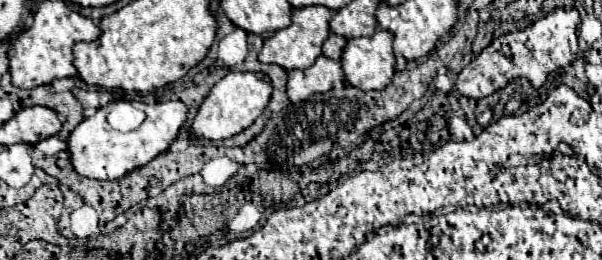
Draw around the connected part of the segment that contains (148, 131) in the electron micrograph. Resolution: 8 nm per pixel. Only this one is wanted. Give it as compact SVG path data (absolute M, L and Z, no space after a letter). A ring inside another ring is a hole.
M134 101L134 107L138 107L146 113L146 121L140 125L138 131L120 133L118 129L110 127L110 123L106 121L108 111L106 111L106 107L100 107L96 111L96 115L86 117L70 133L68 151L70 151L72 165L80 175L98 179L98 181L114 181L114 179L120 179L120 177L128 175L130 171L150 163L152 159L156 159L160 153L164 153L174 143L180 127L186 123L186 115L188 115L188 107L182 101L166 101L166 103L154 103L154 105Z

